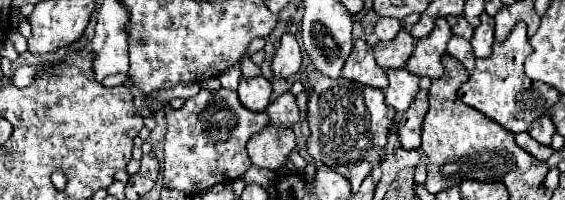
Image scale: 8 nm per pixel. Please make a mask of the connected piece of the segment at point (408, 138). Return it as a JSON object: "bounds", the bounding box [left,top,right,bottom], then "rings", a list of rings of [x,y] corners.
{"bounds":[397,90,429,150],"rings":[[[419,90],[411,106],[397,120],[399,140],[405,146],[405,150],[417,150],[421,146],[421,122],[429,108],[427,94],[427,90]]]}

